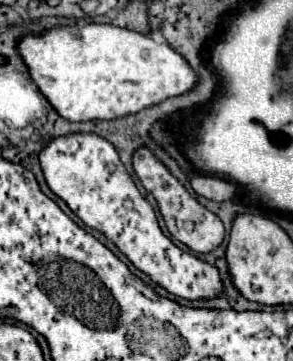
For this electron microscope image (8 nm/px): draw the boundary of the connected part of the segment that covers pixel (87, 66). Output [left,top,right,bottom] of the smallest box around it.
[18,24,198,120]

